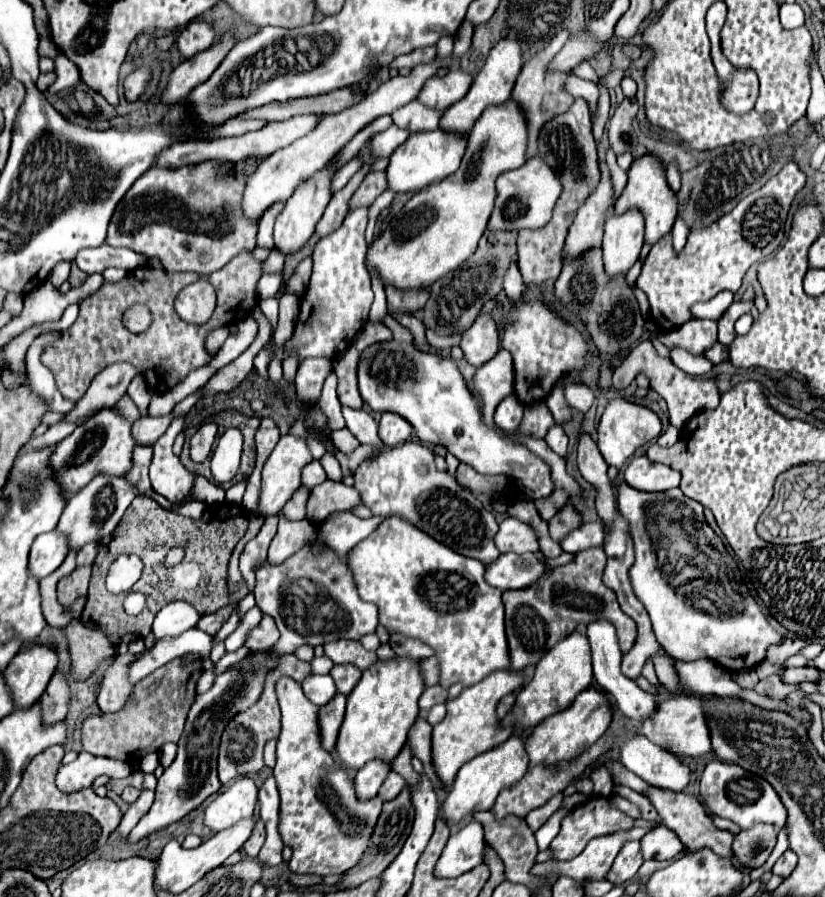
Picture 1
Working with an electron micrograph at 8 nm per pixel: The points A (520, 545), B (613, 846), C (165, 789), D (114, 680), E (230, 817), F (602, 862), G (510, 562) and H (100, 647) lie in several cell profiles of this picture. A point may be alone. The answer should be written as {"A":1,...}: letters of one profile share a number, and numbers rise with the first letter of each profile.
{"A":1,"B":2,"C":3,"D":4,"E":5,"F":2,"G":6,"H":7}

